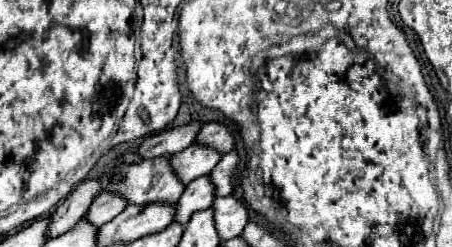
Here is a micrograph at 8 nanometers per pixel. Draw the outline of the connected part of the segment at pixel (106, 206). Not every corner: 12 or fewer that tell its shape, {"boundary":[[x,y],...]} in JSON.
{"boundary":[[96,196],[84,214],[100,228],[124,210],[120,196]]}

